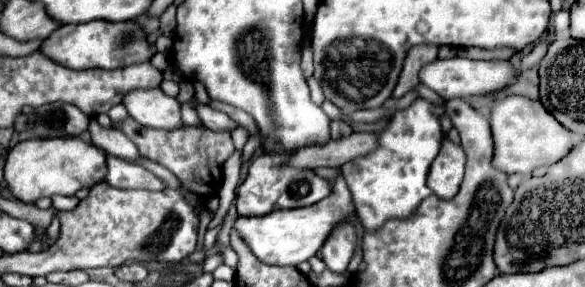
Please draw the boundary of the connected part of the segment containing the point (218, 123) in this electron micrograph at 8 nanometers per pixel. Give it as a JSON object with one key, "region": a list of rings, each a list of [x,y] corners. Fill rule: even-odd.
{"region":[[[196,102],[196,112],[198,112],[202,124],[204,124],[206,128],[210,128],[210,130],[234,130],[234,128],[236,128],[236,124],[228,118],[228,114],[218,112],[218,110],[212,110],[212,108],[206,106],[206,104]]]}

